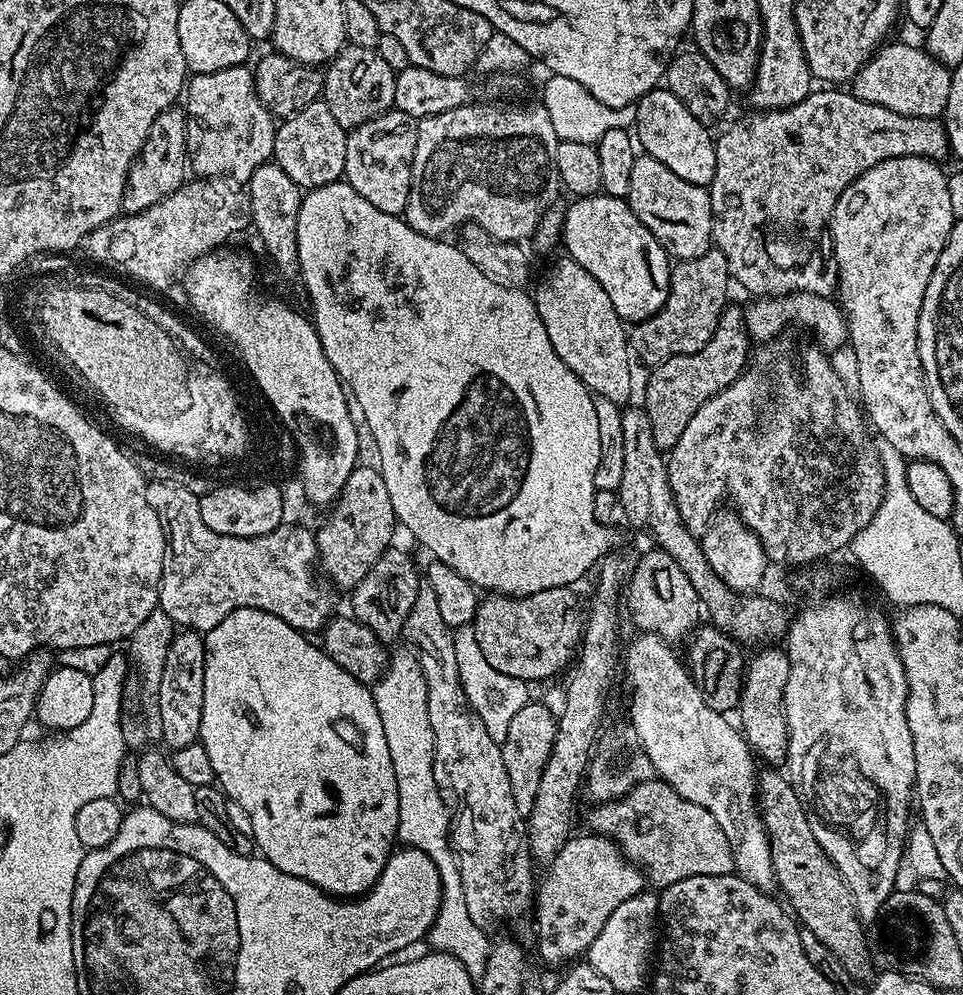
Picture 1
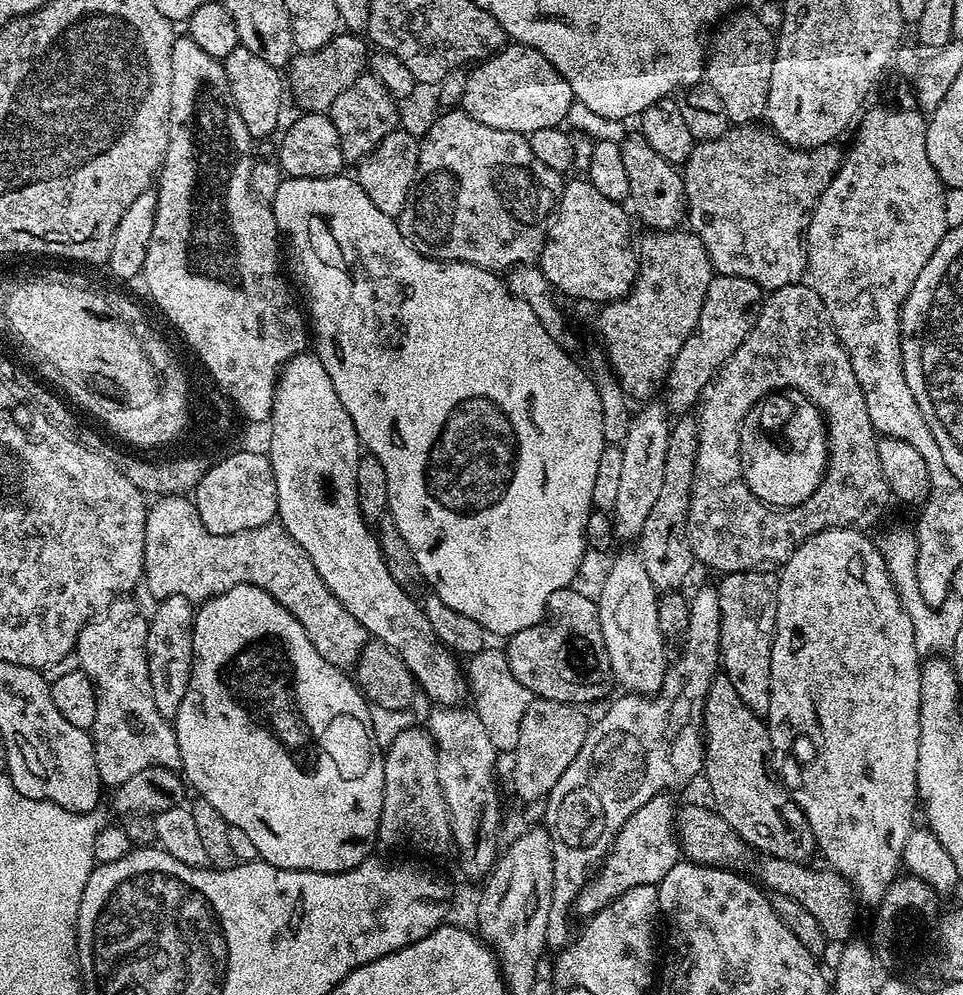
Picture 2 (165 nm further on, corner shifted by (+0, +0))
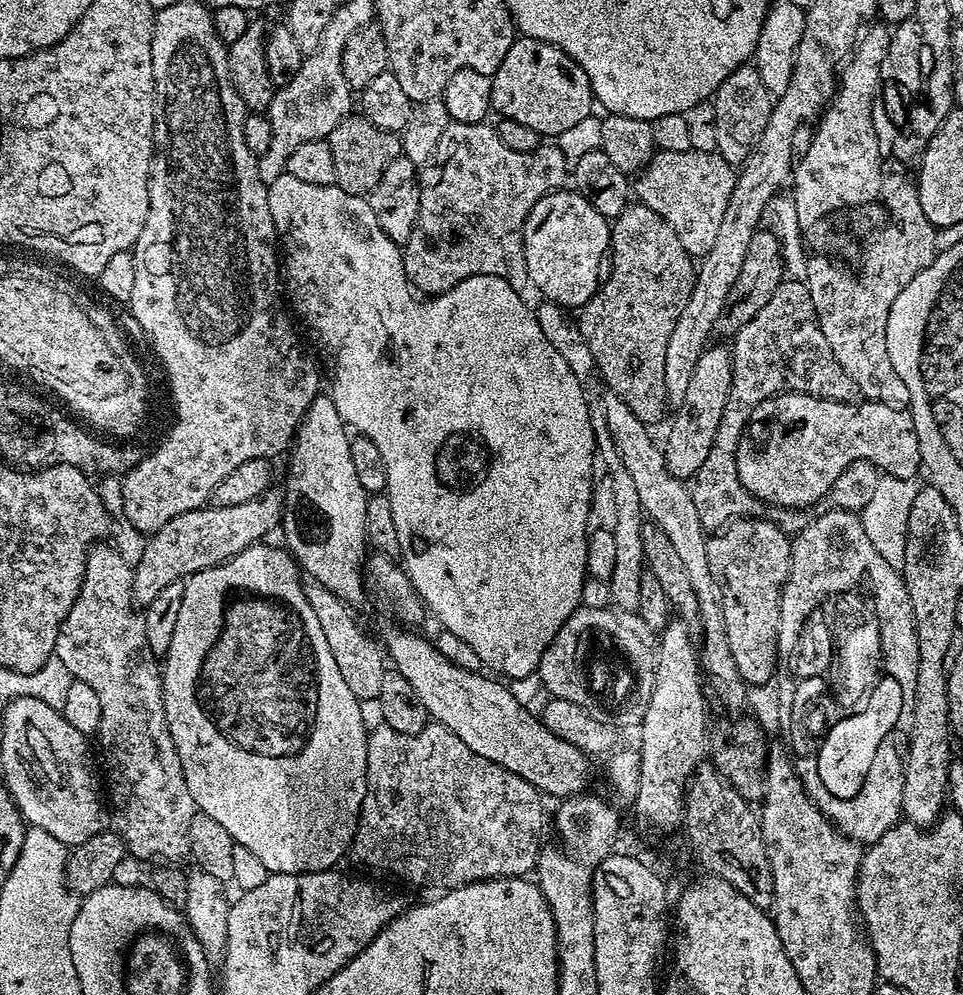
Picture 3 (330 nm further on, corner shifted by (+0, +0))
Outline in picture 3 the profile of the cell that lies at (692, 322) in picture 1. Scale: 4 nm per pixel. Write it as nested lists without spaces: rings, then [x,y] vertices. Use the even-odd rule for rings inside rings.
[[[629,203],[622,214],[611,221],[610,227],[610,267],[596,293],[579,309],[578,323],[586,346],[590,346],[590,354],[596,363],[595,371],[598,376],[600,372],[601,378],[608,383],[607,391],[618,394],[618,398],[622,398],[622,402],[630,406],[632,413],[641,422],[652,426],[666,412],[666,345],[670,343],[670,334],[674,330],[674,322],[678,322],[678,314],[682,314],[682,306],[690,302],[690,290],[694,290],[697,265],[682,242],[678,242],[674,226],[670,226],[670,222],[654,214],[654,210],[644,204]]]

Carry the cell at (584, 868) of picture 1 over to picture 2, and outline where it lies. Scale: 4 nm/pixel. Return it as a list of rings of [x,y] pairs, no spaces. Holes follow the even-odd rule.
[[[661,794],[650,798],[650,802],[646,802],[634,814],[630,814],[630,818],[626,818],[611,852],[600,861],[594,875],[576,895],[575,915],[591,918],[609,902],[626,894],[626,890],[634,890],[634,886],[658,886],[662,878],[666,878],[667,872],[674,870],[674,866],[680,863],[682,853],[674,827],[678,808],[677,805],[672,805],[668,796],[671,795]]]

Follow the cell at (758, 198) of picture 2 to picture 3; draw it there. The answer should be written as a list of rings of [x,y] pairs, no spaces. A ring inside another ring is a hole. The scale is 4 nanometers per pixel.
[[[657,151],[651,162],[635,177],[634,196],[639,203],[654,210],[654,214],[670,222],[670,226],[674,226],[674,234],[678,234],[678,242],[682,242],[689,256],[702,258],[710,250],[710,246],[714,246],[714,238],[718,238],[718,226],[722,226],[722,214],[726,214],[726,206],[730,202],[730,194],[734,190],[737,175],[734,165],[726,162],[726,158],[722,158],[717,151]]]

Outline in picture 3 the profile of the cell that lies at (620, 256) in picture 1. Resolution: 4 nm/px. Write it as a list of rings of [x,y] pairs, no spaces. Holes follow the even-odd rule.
[[[557,190],[544,196],[532,207],[524,223],[524,257],[528,280],[541,292],[545,301],[559,304],[565,310],[579,310],[596,293],[602,283],[602,269],[610,256],[612,230],[609,217],[598,214],[594,206],[575,190]]]

